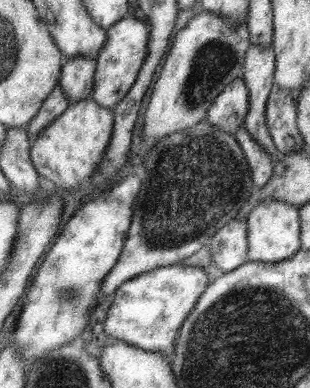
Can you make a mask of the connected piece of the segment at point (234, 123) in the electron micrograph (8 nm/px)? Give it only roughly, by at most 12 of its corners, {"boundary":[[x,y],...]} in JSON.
{"boundary":[[243,78],[219,92],[206,120],[234,135],[249,113]]}

